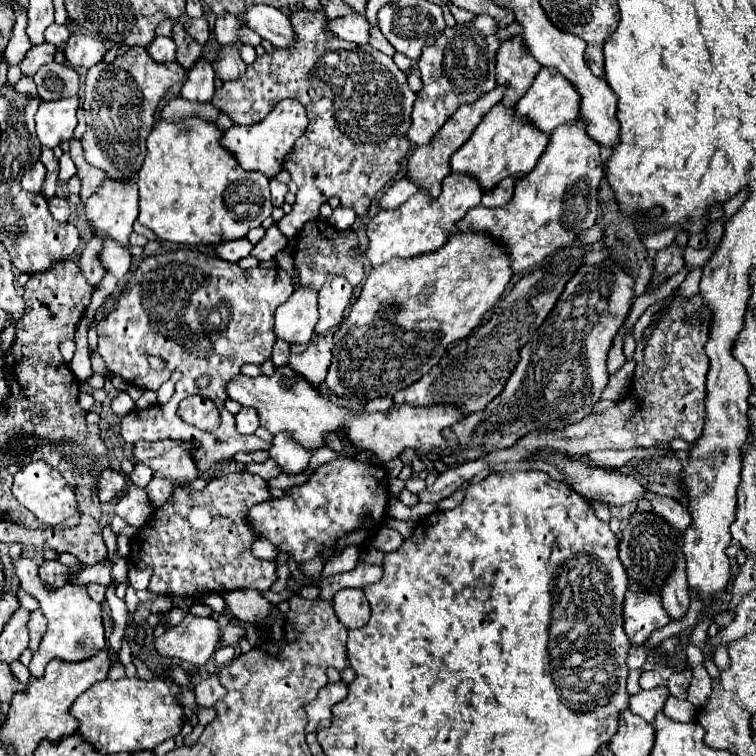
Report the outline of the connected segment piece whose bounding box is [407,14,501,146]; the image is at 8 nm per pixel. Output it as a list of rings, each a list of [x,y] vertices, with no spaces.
[[[483,14],[467,28],[457,24],[455,28],[443,30],[437,42],[425,48],[419,58],[423,88],[417,92],[411,114],[411,128],[407,130],[411,144],[429,144],[435,132],[441,130],[441,126],[461,104],[477,102],[477,98],[485,96],[495,88],[495,52],[501,44],[495,36],[495,30],[497,24],[493,22],[493,18]]]

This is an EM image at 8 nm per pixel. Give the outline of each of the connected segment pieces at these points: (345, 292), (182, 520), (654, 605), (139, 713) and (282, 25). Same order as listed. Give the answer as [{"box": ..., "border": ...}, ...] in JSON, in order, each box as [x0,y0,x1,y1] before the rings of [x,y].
[{"box":[315,276,353,334],"border":[[[343,276],[327,278],[325,286],[319,290],[319,322],[315,324],[315,334],[325,334],[341,322],[351,294],[353,286]]]},{"box":[131,472,277,598],"border":[[[233,472],[231,476],[213,478],[205,490],[193,490],[189,486],[179,488],[173,494],[173,502],[153,512],[151,520],[131,538],[131,562],[139,570],[151,568],[151,594],[161,594],[169,598],[199,598],[205,592],[231,592],[231,590],[269,590],[277,580],[277,564],[271,560],[259,560],[251,554],[253,536],[247,536],[247,510],[253,504],[269,500],[267,482],[249,472]]]},{"box":[623,590,669,646],"border":[[[627,590],[627,598],[623,602],[623,616],[625,632],[631,638],[631,646],[643,644],[653,630],[669,624],[669,616],[665,614],[657,592],[637,594]]]},{"box":[71,680,183,754],"border":[[[103,680],[81,694],[71,706],[71,714],[79,722],[77,734],[103,754],[155,750],[167,738],[177,736],[183,726],[183,708],[175,700],[177,692],[179,688],[171,680]]]},{"box":[245,6,297,48],"border":[[[249,6],[245,20],[251,30],[255,30],[263,40],[269,40],[275,48],[293,46],[293,42],[297,42],[297,34],[293,34],[293,26],[289,26],[289,16],[273,6]]]}]

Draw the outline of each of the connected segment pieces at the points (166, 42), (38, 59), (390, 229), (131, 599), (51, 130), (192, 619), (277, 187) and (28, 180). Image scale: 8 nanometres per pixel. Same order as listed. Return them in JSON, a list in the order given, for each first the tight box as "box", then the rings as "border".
[{"box":[147,36,175,64],"border":[[[155,36],[155,40],[147,46],[147,52],[159,64],[173,62],[175,60],[175,42],[165,36]]]},{"box":[19,42,55,78],"border":[[[47,42],[31,48],[31,50],[27,52],[25,60],[19,64],[21,76],[31,76],[31,78],[33,78],[33,74],[37,74],[37,70],[39,70],[43,64],[53,62],[53,54],[55,54],[55,46],[53,46],[53,44],[47,44]]]},{"box":[365,174,481,268],"border":[[[449,174],[443,180],[441,194],[437,200],[431,200],[427,192],[413,194],[405,204],[397,210],[381,210],[369,224],[367,224],[367,238],[369,246],[365,256],[369,258],[371,266],[377,268],[391,258],[409,260],[413,256],[435,252],[443,248],[449,240],[449,232],[455,232],[455,224],[463,220],[469,208],[475,208],[481,202],[481,188],[479,184],[467,174]]]},{"box":[124,585,139,626],"border":[[[131,585],[127,586],[124,601],[128,610],[127,626],[129,626],[134,622],[133,613],[139,603],[136,590]]]},{"box":[35,96,77,148],"border":[[[77,96],[39,104],[35,114],[35,130],[43,148],[57,148],[73,138],[77,128],[77,104]]]},{"box":[155,614,219,666],"border":[[[187,614],[173,630],[167,630],[155,640],[155,650],[163,658],[179,658],[181,662],[203,666],[219,648],[219,636],[215,618]]]},{"box":[271,178,289,206],"border":[[[275,178],[271,180],[271,202],[273,202],[273,206],[283,206],[287,192],[289,192],[287,184],[283,184],[283,182],[275,180]]]},{"box":[21,162,45,192],"border":[[[37,162],[35,166],[31,166],[31,168],[25,172],[25,176],[23,176],[23,180],[21,180],[21,186],[23,186],[25,190],[29,190],[29,192],[39,192],[43,180],[45,180],[45,166],[43,166],[43,162]]]}]

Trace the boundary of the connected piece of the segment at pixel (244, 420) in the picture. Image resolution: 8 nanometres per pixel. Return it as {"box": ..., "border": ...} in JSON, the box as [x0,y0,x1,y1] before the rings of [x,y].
{"box":[235,408,259,434],"border":[[[241,408],[241,412],[235,414],[235,420],[239,434],[253,434],[259,428],[259,418],[253,408]]]}

